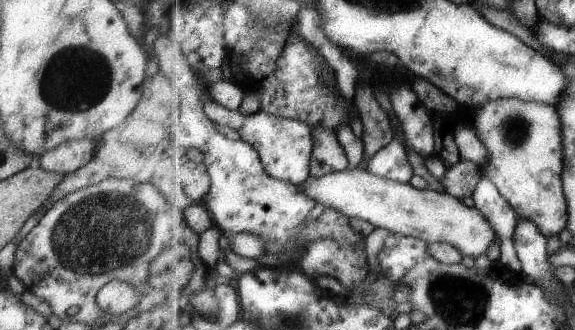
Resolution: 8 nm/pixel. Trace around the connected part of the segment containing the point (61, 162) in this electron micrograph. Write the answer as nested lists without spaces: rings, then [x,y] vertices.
[[[89,139],[67,141],[59,147],[45,151],[39,156],[40,167],[46,172],[58,173],[63,176],[73,173],[91,161],[94,155],[95,142]]]

